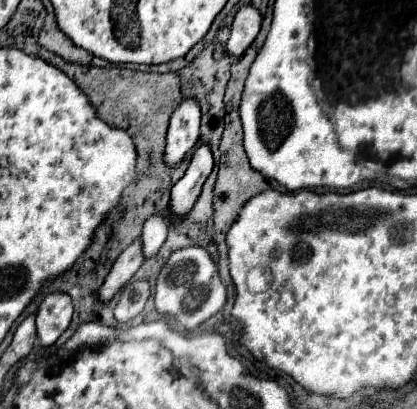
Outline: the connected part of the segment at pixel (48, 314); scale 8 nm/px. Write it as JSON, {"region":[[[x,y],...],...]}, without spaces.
{"region":[[[52,292],[48,294],[36,314],[36,328],[38,338],[44,346],[50,346],[58,340],[58,336],[68,328],[72,320],[72,300],[64,292]]]}

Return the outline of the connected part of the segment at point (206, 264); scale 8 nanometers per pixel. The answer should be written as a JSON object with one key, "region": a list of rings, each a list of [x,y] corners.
{"region":[[[202,246],[176,250],[160,270],[154,302],[160,314],[172,316],[186,330],[194,330],[198,324],[214,316],[226,304],[226,286],[220,282],[218,268],[208,250]]]}

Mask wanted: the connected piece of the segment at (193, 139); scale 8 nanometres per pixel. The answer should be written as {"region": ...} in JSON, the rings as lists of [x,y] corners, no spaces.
{"region":[[[184,98],[170,116],[166,138],[166,162],[176,166],[196,146],[200,138],[200,102]]]}

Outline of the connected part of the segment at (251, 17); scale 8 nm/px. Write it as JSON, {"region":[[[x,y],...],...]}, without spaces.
{"region":[[[246,4],[236,12],[232,32],[228,38],[230,56],[240,56],[248,48],[248,44],[254,42],[254,38],[260,32],[260,24],[262,24],[262,14],[260,10],[252,8],[252,4]]]}

